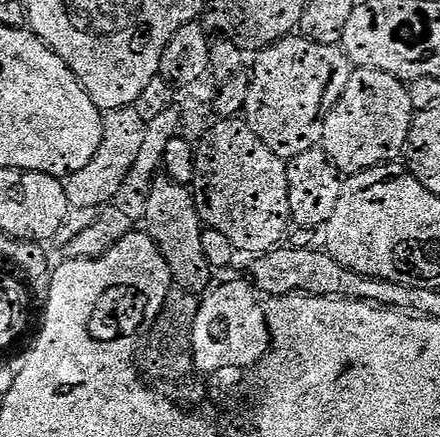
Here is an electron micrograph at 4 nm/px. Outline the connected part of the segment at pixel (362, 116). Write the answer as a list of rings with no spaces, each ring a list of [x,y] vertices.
[[[357,68],[333,109],[324,113],[320,147],[338,172],[352,174],[396,161],[406,151],[415,107],[404,83],[378,68]]]

